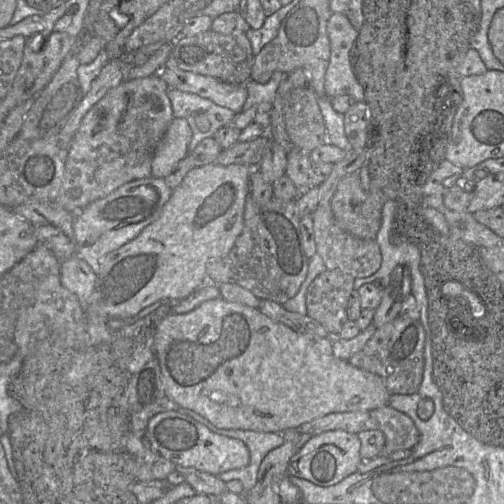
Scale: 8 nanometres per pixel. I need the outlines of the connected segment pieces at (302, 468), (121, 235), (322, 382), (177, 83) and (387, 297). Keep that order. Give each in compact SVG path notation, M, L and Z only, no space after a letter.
M345 430L326 431L311 437L291 458L287 472L320 486L330 486L354 473L362 461L361 441L357 434Z
M150 176L129 181L105 197L82 208L75 214L73 221L77 255L84 259L97 274L100 261L107 253L134 239L147 225L159 217L172 191L164 178Z
M223 298L207 300L194 310L184 314L171 313L159 324L151 341L155 357L159 360L162 383L166 395L180 408L188 408L209 420L214 426L221 429L241 429L258 432L283 433L290 428L300 425L330 413L367 411L388 405L391 394L388 392L382 378L376 374L359 369L334 356L332 344L334 337L321 337L310 333L297 333L284 324L278 323L258 308L229 302Z
M164 66L158 75L169 88L197 94L234 113L243 111L248 92L245 85L230 84L211 76Z
M405 265L396 266L390 282L382 291L382 300L375 309L372 324L378 329L399 316L404 300L411 295L412 279L410 269Z

